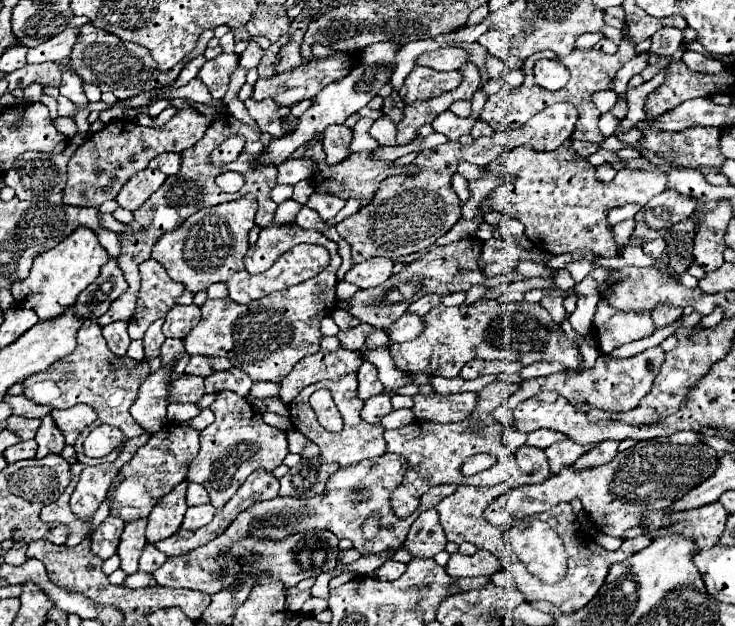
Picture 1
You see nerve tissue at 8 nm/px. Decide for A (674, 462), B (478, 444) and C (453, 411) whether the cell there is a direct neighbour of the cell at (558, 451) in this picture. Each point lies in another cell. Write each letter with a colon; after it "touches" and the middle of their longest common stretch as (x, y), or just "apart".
A: touches (561, 468)
B: apart
C: apart

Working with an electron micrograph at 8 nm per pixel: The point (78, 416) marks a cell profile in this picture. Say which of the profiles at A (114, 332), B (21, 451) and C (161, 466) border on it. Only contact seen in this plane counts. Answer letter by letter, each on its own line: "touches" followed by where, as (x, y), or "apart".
A: apart
B: apart
C: apart

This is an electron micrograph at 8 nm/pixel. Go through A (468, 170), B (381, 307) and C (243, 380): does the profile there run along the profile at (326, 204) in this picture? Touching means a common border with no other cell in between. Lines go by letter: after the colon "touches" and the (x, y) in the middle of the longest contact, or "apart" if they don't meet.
A: apart
B: apart
C: apart

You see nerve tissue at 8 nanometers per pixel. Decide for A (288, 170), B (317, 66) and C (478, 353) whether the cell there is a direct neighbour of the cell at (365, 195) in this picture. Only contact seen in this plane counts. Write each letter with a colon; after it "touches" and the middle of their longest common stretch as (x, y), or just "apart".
A: touches (315, 161)
B: apart
C: apart

